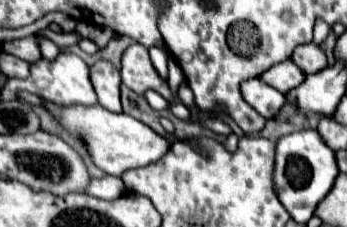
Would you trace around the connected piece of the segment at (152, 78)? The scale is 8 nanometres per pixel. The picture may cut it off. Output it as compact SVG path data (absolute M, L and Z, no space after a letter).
M132 44L122 54L122 82L136 94L144 94L148 88L158 90L168 102L174 100L168 84L156 74L148 50L142 44Z

